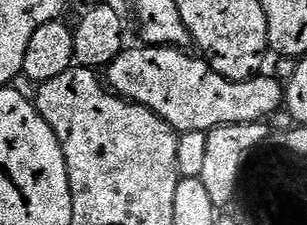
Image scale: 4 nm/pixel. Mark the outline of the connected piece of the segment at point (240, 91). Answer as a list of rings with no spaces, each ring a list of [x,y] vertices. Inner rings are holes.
[[[148,44],[145,50],[125,49],[123,54],[117,55],[106,67],[106,82],[121,98],[127,98],[129,102],[137,106],[144,106],[152,110],[163,122],[167,122],[173,130],[204,130],[211,132],[220,126],[247,126],[249,123],[263,123],[276,109],[283,107],[286,102],[286,90],[276,78],[264,78],[265,76],[253,76],[242,82],[232,82],[229,78],[213,70],[203,57],[191,58],[188,54],[176,50],[172,44]]]

